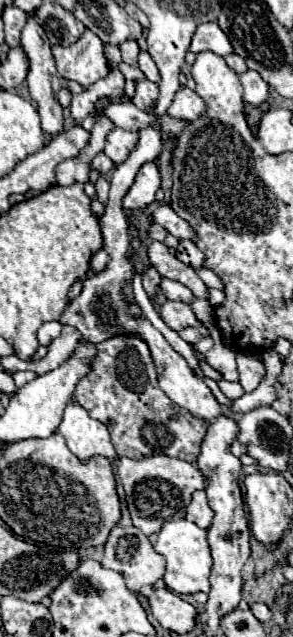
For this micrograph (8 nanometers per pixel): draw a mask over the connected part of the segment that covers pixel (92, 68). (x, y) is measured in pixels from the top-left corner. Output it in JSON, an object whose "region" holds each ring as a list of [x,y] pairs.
{"region":[[[91,30],[73,46],[53,46],[53,56],[57,62],[57,72],[63,80],[75,80],[81,86],[89,86],[109,74],[109,64],[101,50],[101,40]]]}

